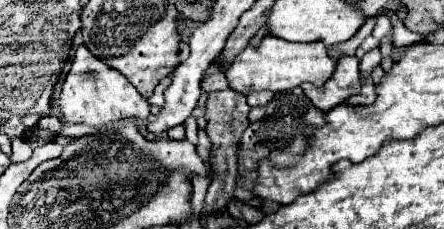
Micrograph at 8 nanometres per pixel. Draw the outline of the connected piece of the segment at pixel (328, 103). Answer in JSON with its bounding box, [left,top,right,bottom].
[301,57,361,113]

